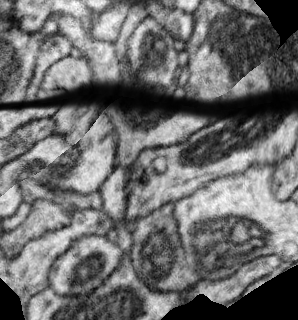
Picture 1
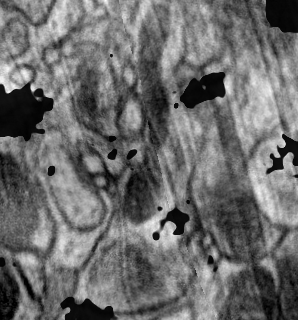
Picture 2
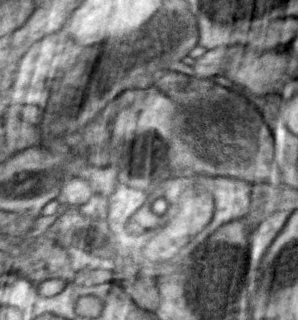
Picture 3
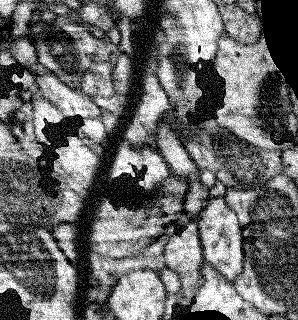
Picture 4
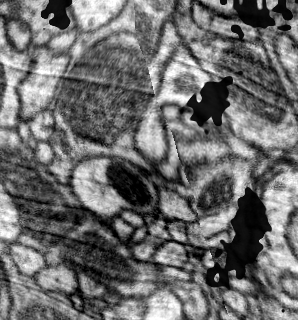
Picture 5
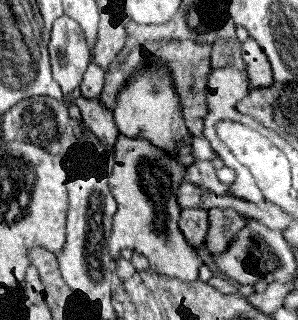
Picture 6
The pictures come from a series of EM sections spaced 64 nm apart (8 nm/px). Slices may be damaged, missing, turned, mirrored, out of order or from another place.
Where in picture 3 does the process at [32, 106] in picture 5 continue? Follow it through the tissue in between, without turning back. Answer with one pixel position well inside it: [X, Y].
[265, 73]

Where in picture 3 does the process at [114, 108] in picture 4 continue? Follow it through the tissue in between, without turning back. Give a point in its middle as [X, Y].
[103, 182]

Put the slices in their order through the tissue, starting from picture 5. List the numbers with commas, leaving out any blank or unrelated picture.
5, 3, 2, 4, 6, 1

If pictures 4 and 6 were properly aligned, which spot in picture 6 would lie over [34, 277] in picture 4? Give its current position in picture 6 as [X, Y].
[290, 22]

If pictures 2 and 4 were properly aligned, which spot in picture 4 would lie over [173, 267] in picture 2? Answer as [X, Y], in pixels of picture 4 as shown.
[166, 189]

